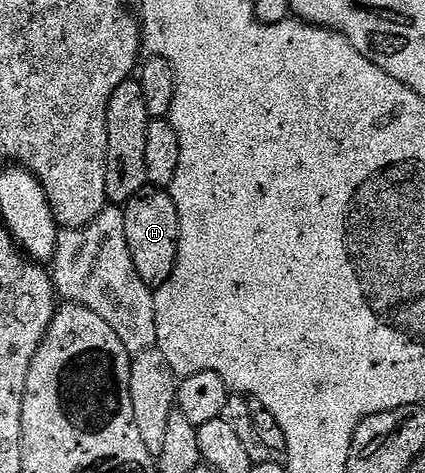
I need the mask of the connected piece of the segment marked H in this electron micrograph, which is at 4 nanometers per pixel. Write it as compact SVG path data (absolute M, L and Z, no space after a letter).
M148 187L133 199L129 199L123 209L125 219L125 239L128 240L129 251L137 274L154 291L160 289L173 275L173 267L177 263L177 247L179 246L179 220L177 207L173 203L170 192Z

